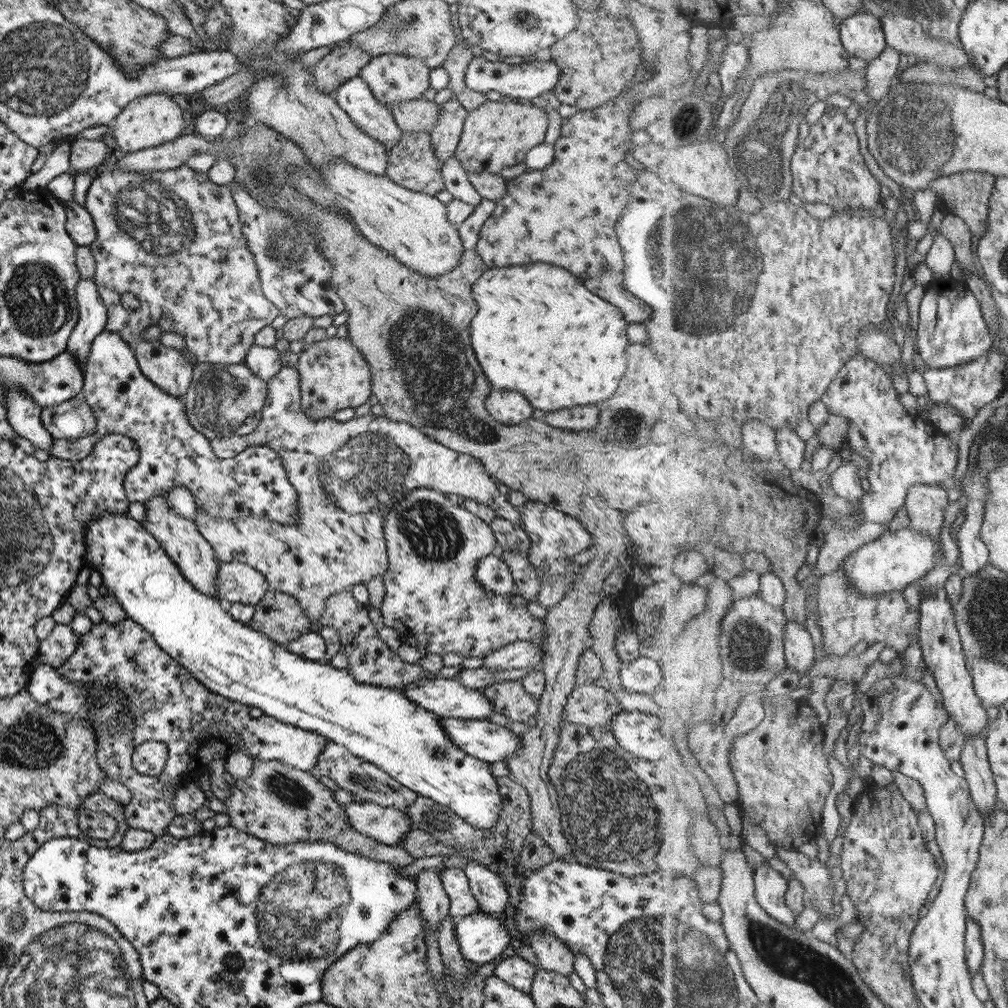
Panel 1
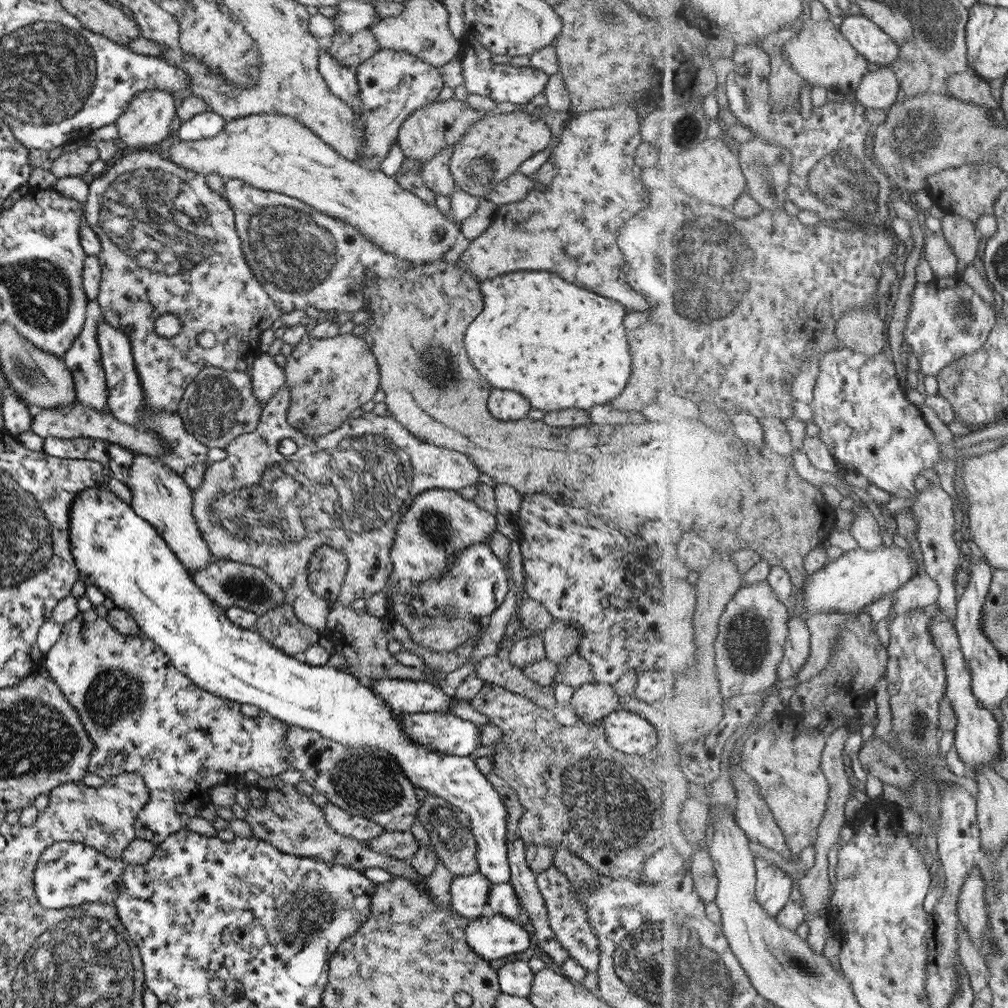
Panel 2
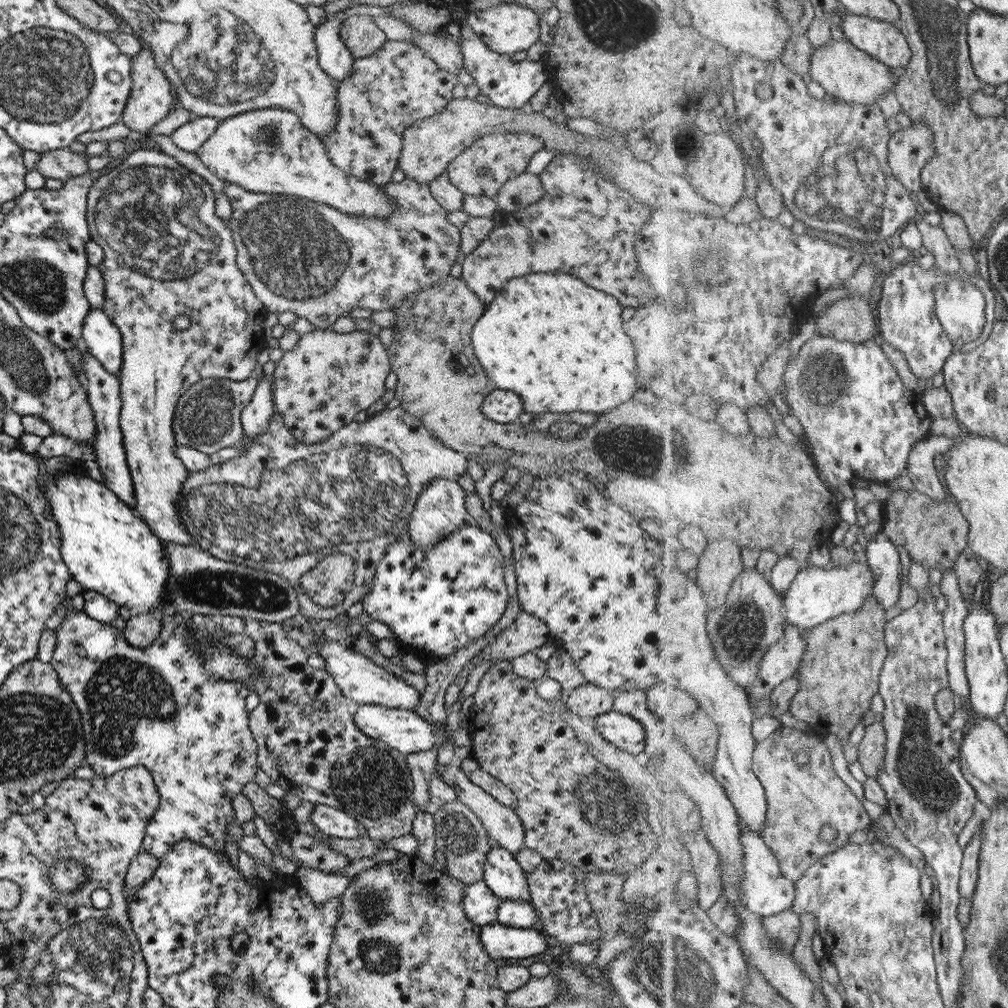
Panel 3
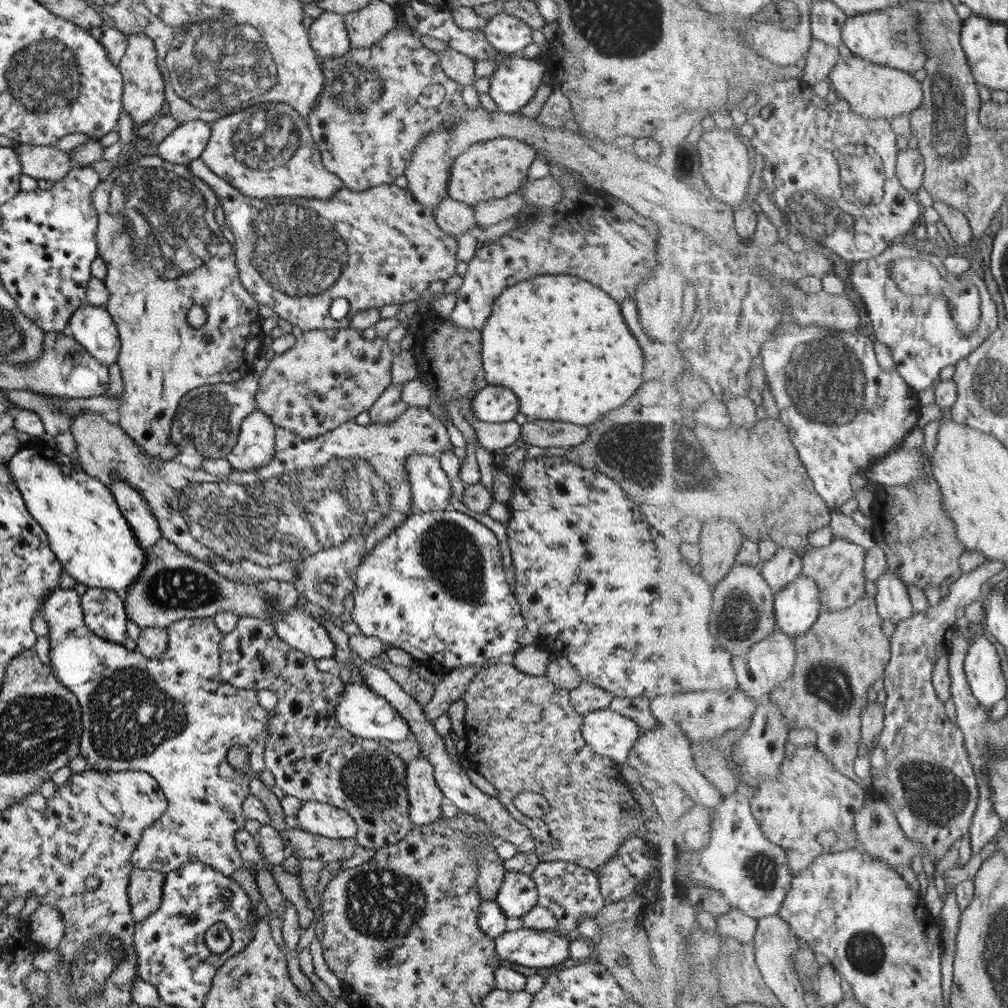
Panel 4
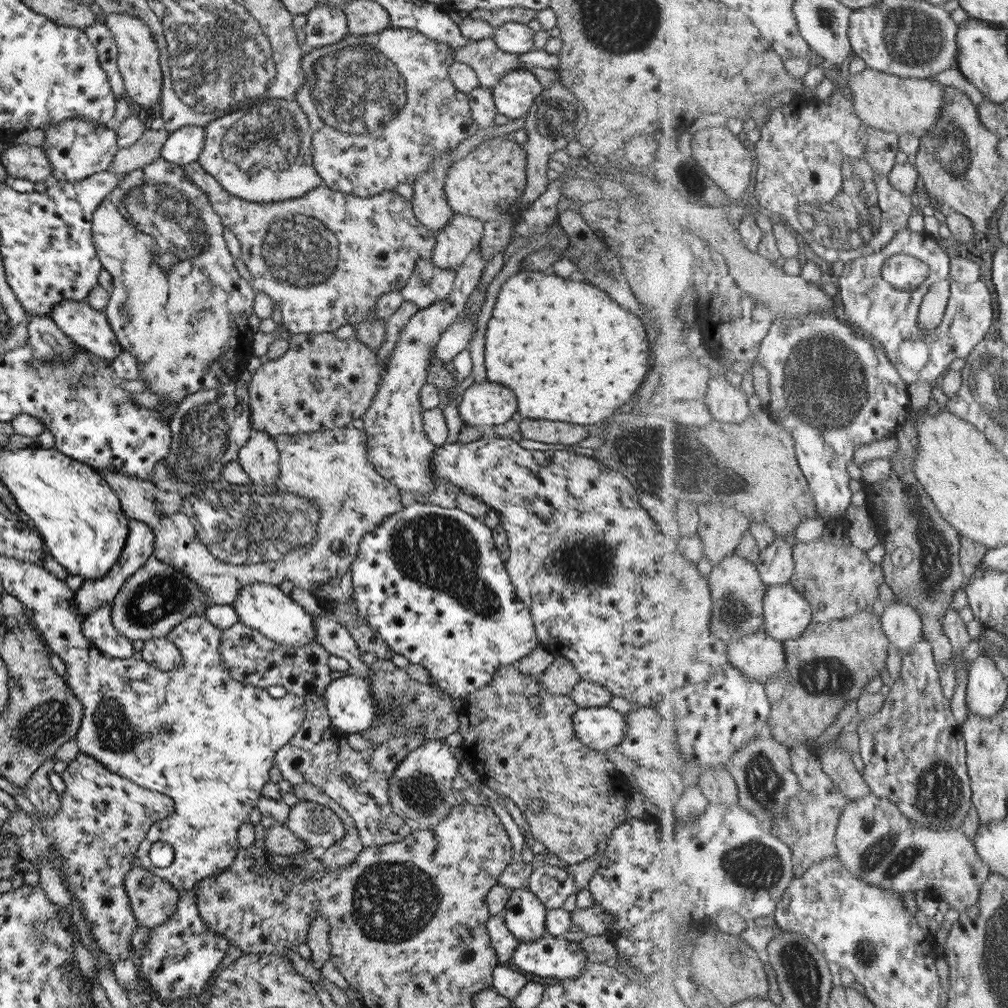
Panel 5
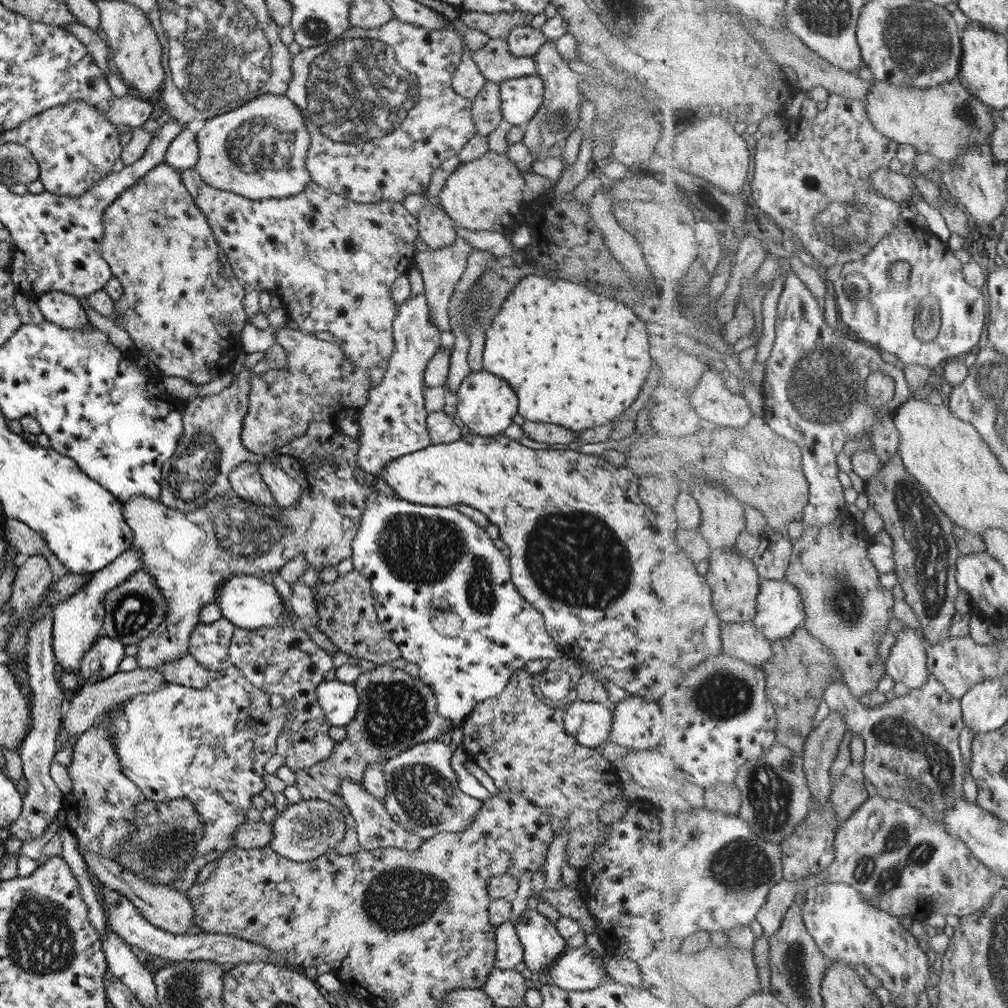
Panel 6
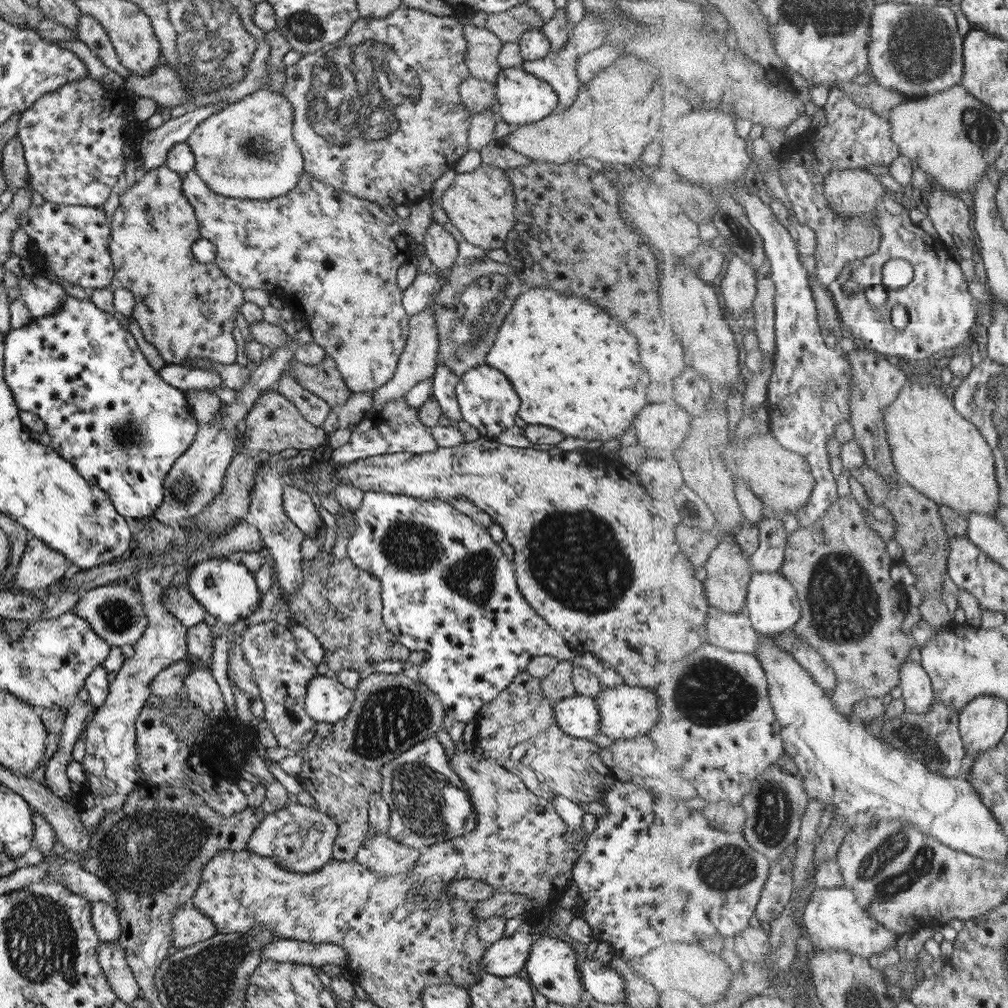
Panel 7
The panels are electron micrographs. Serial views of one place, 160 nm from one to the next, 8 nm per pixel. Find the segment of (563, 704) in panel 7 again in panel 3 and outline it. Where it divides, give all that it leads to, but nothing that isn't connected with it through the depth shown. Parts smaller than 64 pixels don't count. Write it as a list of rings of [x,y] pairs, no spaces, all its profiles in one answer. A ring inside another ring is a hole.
[[[613,710],[593,718],[594,729],[601,738],[615,748],[642,758],[644,750],[644,730],[637,720]]]

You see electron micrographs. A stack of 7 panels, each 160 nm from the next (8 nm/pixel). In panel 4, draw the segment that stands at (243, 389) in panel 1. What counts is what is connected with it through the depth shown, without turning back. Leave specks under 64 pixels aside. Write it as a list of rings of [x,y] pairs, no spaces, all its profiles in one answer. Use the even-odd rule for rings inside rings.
[[[253,371],[232,383],[197,386],[179,399],[169,432],[171,443],[181,450],[175,456],[178,464],[193,470],[199,469],[199,460],[225,458],[237,441],[241,421],[256,409],[254,394],[258,376]]]

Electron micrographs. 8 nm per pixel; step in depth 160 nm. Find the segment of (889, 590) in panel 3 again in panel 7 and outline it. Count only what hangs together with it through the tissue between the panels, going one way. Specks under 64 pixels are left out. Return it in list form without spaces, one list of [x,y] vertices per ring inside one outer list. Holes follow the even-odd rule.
[[[908,658],[902,666],[902,697],[906,711],[925,714],[934,703],[934,686],[929,673],[919,662]]]

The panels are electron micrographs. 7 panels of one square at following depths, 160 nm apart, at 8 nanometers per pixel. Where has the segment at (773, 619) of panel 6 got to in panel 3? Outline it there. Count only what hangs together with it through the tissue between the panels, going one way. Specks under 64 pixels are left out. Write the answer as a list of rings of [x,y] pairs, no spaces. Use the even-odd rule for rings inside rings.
[[[855,560],[851,565],[832,566],[831,568],[811,566],[810,568],[803,569],[797,578],[793,580],[787,592],[783,594],[786,621],[788,624],[794,624],[806,630],[821,625],[842,614],[852,613],[867,602],[867,596],[869,596],[869,594],[873,596],[871,592],[874,590],[875,583],[875,573],[873,573],[871,566],[869,566],[869,564],[865,566],[865,564],[861,564],[858,560]]]

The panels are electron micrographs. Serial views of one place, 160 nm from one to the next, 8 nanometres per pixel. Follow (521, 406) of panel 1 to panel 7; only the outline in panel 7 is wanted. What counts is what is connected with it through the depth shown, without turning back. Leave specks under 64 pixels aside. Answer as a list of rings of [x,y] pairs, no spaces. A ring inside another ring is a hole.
[[[485,363],[470,368],[458,377],[454,388],[454,395],[463,422],[476,428],[479,436],[485,439],[496,438],[514,424],[515,416],[518,416],[517,404],[519,404],[515,394],[511,384],[505,380],[505,376],[496,368],[491,368]]]

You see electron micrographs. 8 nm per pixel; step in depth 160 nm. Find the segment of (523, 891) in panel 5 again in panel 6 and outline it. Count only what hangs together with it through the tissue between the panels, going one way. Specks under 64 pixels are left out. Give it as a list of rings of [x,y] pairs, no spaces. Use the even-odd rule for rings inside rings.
[[[528,907],[517,918],[511,918],[512,925],[521,942],[522,960],[525,966],[539,975],[543,982],[543,973],[551,962],[563,952],[565,939],[560,938],[554,924],[549,922],[536,910]]]

